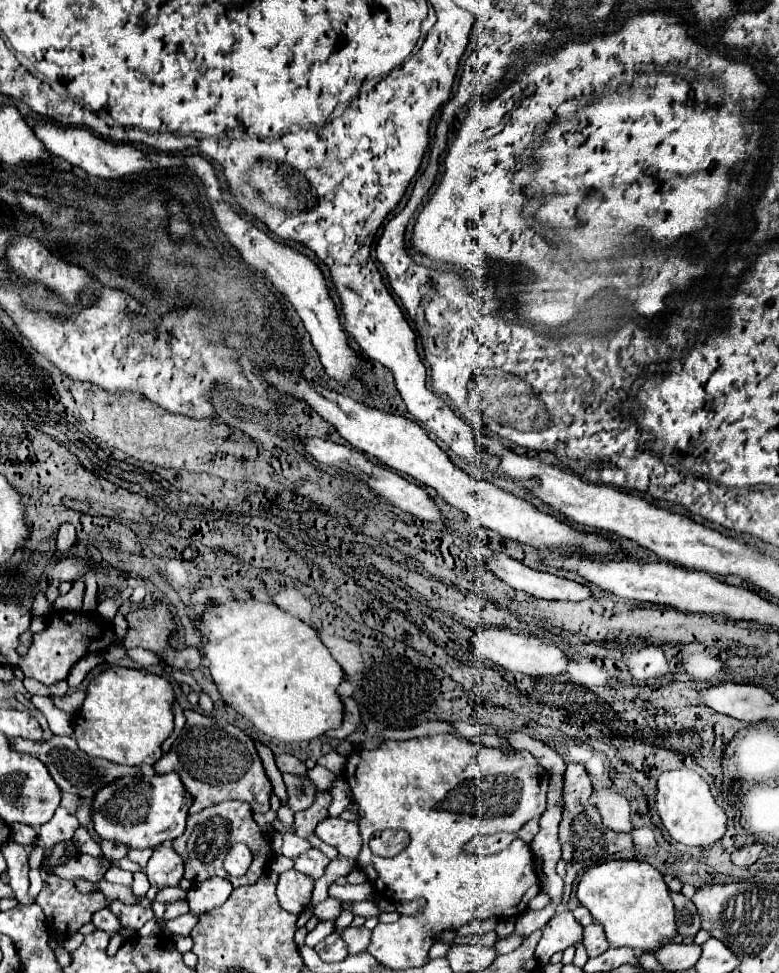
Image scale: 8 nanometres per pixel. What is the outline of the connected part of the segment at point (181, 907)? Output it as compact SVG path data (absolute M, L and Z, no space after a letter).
M175 902L175 904L167 904L167 920L173 920L177 916L183 916L189 912L187 902Z

